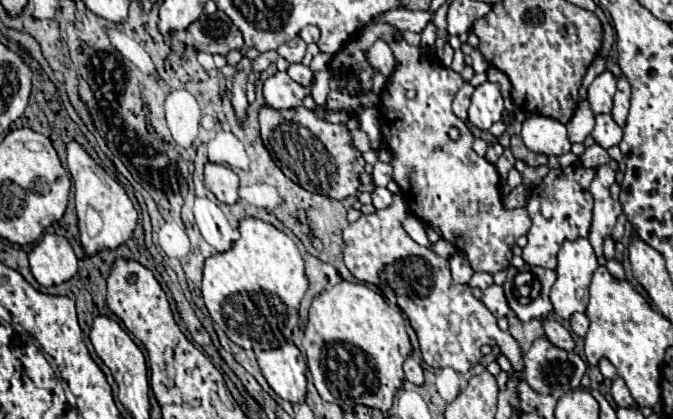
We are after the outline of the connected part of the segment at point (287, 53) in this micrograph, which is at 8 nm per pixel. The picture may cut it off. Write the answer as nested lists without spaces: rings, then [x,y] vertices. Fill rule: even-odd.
[[[295,37],[295,39],[287,41],[287,43],[283,43],[283,45],[277,49],[277,53],[279,53],[281,57],[285,57],[289,63],[299,63],[299,61],[303,59],[303,55],[305,55],[305,49],[307,49],[307,43],[305,43],[303,39]]]

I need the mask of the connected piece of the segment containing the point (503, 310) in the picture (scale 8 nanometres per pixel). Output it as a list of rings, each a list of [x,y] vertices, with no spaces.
[[[489,285],[487,289],[483,289],[483,297],[481,301],[485,303],[485,307],[495,315],[495,317],[505,317],[509,313],[509,305],[505,301],[505,295],[503,295],[503,287],[499,285]]]

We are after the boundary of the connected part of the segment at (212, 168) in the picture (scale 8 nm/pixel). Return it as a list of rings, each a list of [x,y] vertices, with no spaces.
[[[207,163],[205,165],[205,187],[221,201],[233,205],[239,195],[239,177],[233,173],[231,167],[219,165],[219,163]]]

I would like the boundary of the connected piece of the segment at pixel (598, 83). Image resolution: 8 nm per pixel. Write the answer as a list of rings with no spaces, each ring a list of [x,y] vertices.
[[[603,71],[595,77],[595,81],[587,89],[587,101],[595,115],[609,113],[613,107],[613,95],[615,95],[615,77],[611,71]]]

